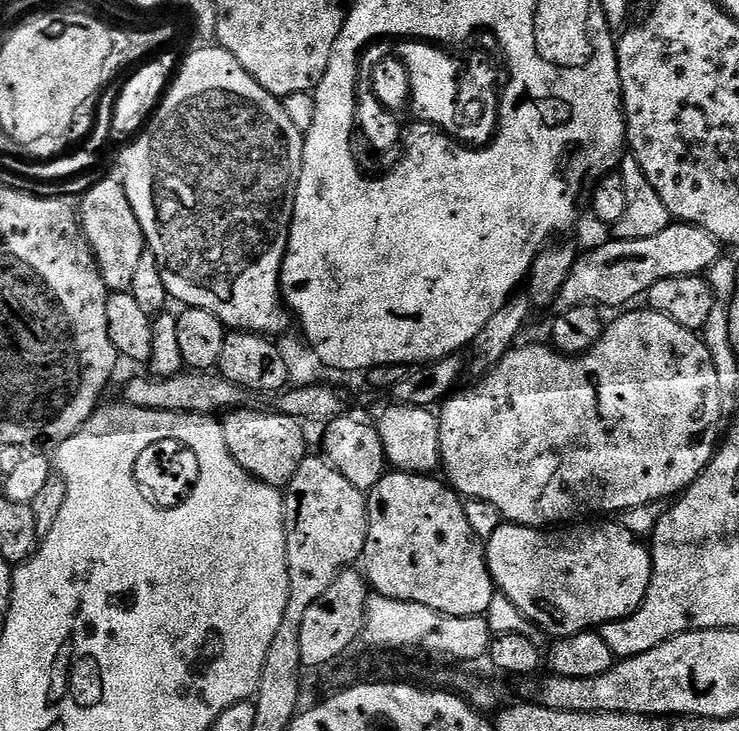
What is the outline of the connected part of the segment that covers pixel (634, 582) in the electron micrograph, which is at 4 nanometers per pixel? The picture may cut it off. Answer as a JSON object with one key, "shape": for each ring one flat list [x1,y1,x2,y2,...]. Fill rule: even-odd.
{"shape":[[615,519,576,522,559,530,500,522,493,530,492,537,486,540,488,569,499,595,510,598,510,602,514,602,514,606,518,606,518,610,522,610,522,614,537,624,548,638,573,636,579,632,599,629,615,620,625,620,646,598,652,577,652,554,645,541,643,544,626,525,615,524,612,520]]}

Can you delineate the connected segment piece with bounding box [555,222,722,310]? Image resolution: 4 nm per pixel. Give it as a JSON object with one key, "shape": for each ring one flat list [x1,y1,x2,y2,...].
{"shape":[[674,222,666,226,666,230,662,230,662,234,654,234,654,238,638,238,637,240,612,238,609,240,609,244,600,244,597,248,590,249,589,252,581,251,577,255,574,266,570,270,570,278,566,278,556,299,557,309,563,310,583,304,599,306,604,310,620,307,623,309,628,306,623,306,623,304,630,303,635,296,643,297,647,294,650,286,654,286,654,282,662,282,666,278,678,278,679,276,699,276,707,273,708,268,714,266,714,262,722,258,720,241,712,237,706,230,683,222]]}

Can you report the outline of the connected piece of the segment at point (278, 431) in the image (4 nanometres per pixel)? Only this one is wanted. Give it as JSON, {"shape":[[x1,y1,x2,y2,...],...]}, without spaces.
{"shape":[[236,410,223,421,224,425,224,437,226,438,226,446,230,450,230,454,234,459,240,463,241,468,244,471,249,472,251,476,255,476,256,479,264,481,265,484,271,484,273,486,287,485,288,481,292,479,292,476,298,470,298,466,304,461,306,455,306,449,304,449,304,432,300,429,301,421,299,419,281,414,279,411,273,410,273,412,240,412,244,410]]}

